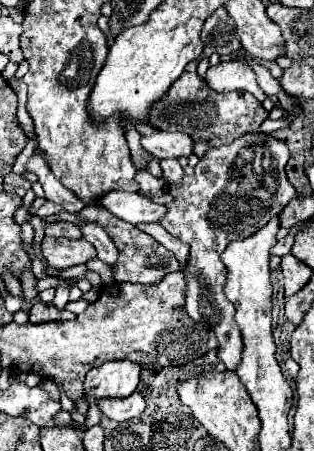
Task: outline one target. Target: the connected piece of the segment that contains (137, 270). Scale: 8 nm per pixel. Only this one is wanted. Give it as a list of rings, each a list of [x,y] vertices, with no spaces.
[[[86,205],[80,213],[60,211],[58,215],[44,217],[44,223],[54,223],[54,221],[70,221],[70,223],[74,223],[74,225],[80,225],[80,221],[88,221],[88,223],[102,225],[102,229],[112,237],[112,241],[114,241],[114,245],[116,245],[116,249],[118,249],[118,261],[116,261],[116,265],[112,267],[112,277],[114,277],[114,281],[118,281],[118,283],[130,281],[130,283],[154,285],[156,281],[152,281],[152,277],[154,277],[154,279],[160,279],[160,277],[166,277],[168,273],[180,269],[178,259],[176,259],[168,249],[164,249],[160,243],[156,243],[154,237],[138,231],[134,225],[128,225],[126,221],[120,221],[118,217],[114,217],[112,213],[108,213],[108,211],[106,211],[104,207],[100,207],[100,205]]]

